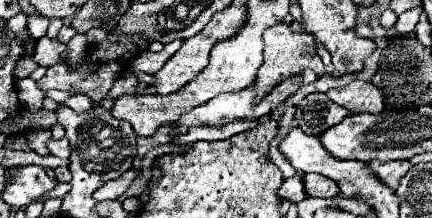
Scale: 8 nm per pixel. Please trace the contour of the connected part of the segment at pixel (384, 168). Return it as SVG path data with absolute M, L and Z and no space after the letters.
M403 160L403 162L385 162L385 164L369 162L369 166L381 178L383 184L387 184L391 190L397 190L401 176L407 174L407 170L411 168L411 162L409 160Z

